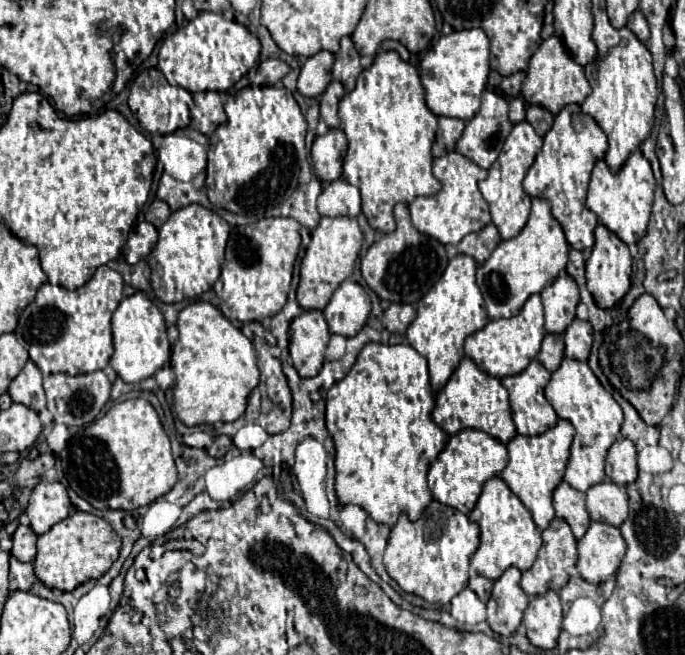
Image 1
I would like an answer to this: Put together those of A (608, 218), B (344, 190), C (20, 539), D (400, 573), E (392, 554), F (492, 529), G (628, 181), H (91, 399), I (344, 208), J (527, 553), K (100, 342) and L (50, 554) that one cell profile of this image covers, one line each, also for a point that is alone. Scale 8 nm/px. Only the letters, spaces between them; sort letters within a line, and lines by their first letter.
A G
B I
C
D E
F J
H
K
L

